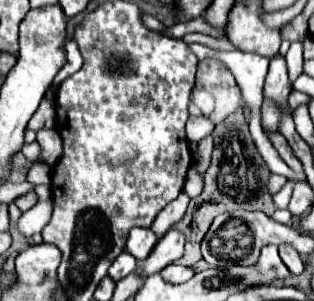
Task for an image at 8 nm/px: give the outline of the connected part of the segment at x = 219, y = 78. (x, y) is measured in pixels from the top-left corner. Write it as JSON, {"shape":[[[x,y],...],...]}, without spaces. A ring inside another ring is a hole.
{"shape":[[[202,59],[198,63],[198,73],[196,73],[196,87],[192,97],[196,97],[194,101],[190,101],[188,105],[188,113],[198,117],[208,117],[214,125],[218,125],[220,121],[224,121],[224,117],[236,113],[236,109],[242,109],[244,101],[242,101],[242,91],[234,81],[234,75],[230,73],[230,69],[218,61],[218,59]]]}

